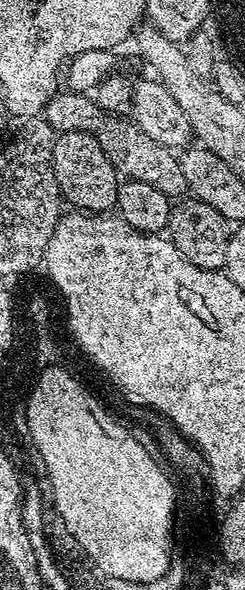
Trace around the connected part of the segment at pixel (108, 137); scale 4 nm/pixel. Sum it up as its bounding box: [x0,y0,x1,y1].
[42,92,189,199]

